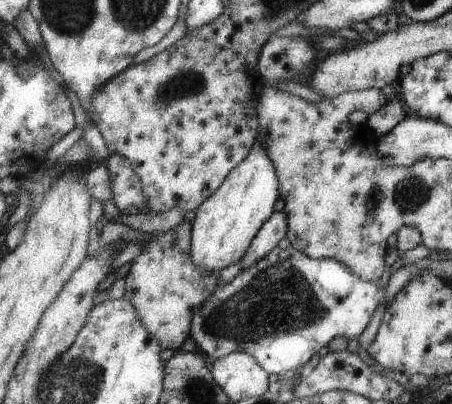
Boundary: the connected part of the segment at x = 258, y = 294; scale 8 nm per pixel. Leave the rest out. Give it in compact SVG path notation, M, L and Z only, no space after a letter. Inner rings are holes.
M277 246L275 250L269 251L263 259L259 259L255 265L251 265L251 267L240 271L231 283L227 283L227 285L217 284L213 293L211 293L211 297L209 297L201 307L195 307L195 309L193 309L190 337L205 355L213 357L214 360L221 359L236 351L244 351L254 356L259 361L260 366L265 368L266 372L269 372L269 375L275 373L275 375L280 377L286 377L288 371L300 372L306 369L307 361L309 361L315 353L319 353L325 345L329 345L329 343L332 342L331 339L345 337L352 345L355 344L361 333L363 333L367 325L369 325L369 321L373 319L377 307L385 301L384 286L384 280L377 282L365 281L361 279L361 276L358 276L356 272L347 269L345 264L339 263L339 261L333 261L333 259L309 259L308 255L297 251L297 249L293 249L291 246L285 249Z

